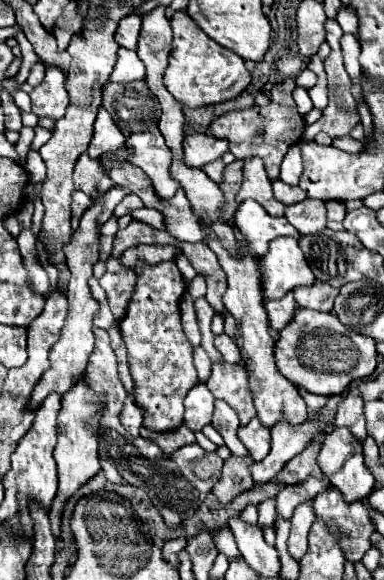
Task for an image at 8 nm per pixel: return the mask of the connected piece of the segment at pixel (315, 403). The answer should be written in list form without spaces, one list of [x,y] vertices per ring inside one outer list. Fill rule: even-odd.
[[[300,389],[300,395],[304,397],[304,401],[306,401],[306,405],[308,405],[308,411],[310,413],[318,413],[324,405],[326,405],[326,397],[320,397],[320,395],[312,395],[312,393],[308,393],[306,389]]]

